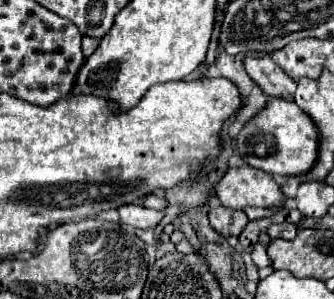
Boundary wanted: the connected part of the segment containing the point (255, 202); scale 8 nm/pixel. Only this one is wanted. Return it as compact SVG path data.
M251 166L229 168L217 182L215 194L223 206L235 210L243 210L245 206L279 206L283 200L275 178Z

